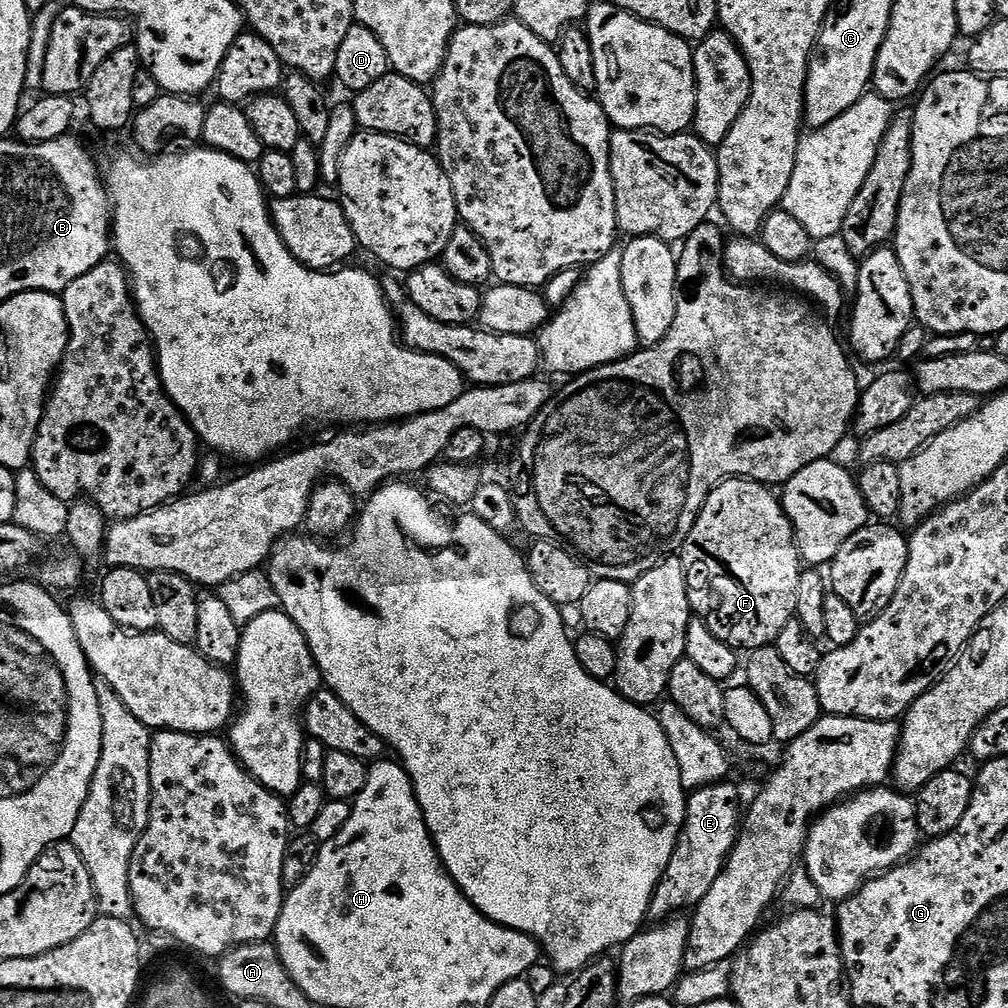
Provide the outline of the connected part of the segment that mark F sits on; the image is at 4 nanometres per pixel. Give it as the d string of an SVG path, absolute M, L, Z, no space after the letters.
M733 478L722 481L706 498L706 502L702 506L702 510L690 530L690 534L684 539L683 545L678 552L680 560L684 563L684 569L686 570L688 597L690 598L690 606L692 607L693 613L695 613L699 619L704 620L706 626L710 626L712 633L718 638L722 638L722 642L726 642L730 647L737 650L767 648L775 645L778 634L782 634L782 626L786 626L794 619L796 607L798 606L798 578L802 571L800 547L796 545L796 535L792 529L790 518L784 512L781 497L777 495L777 493L775 496L772 492L775 491L773 491L769 485L760 484L756 480Z

